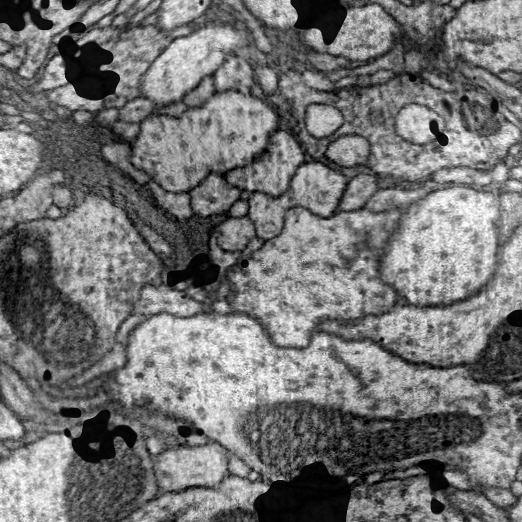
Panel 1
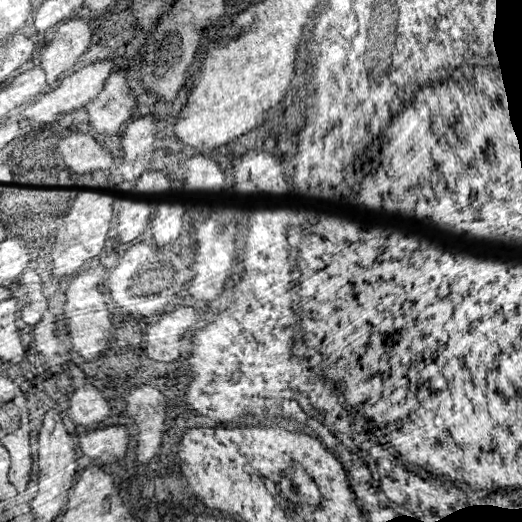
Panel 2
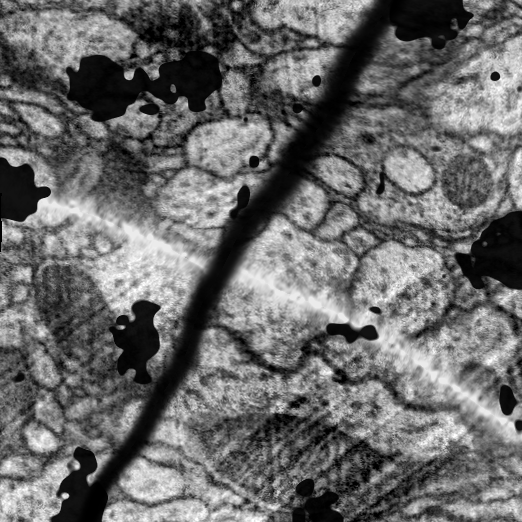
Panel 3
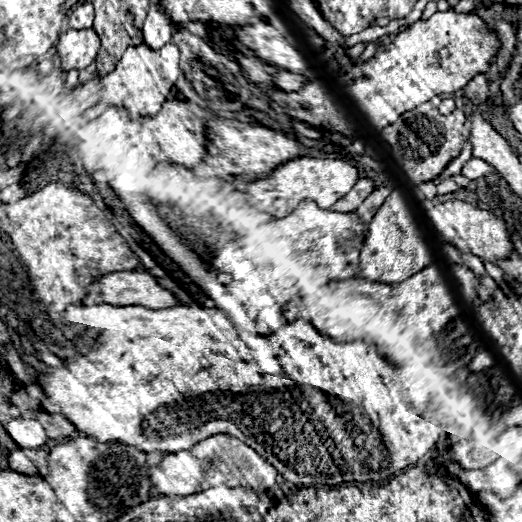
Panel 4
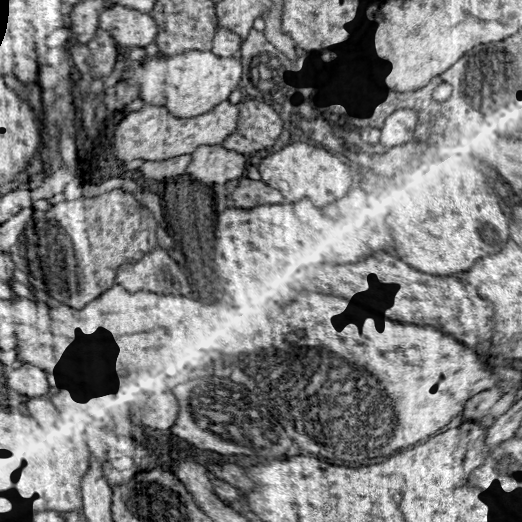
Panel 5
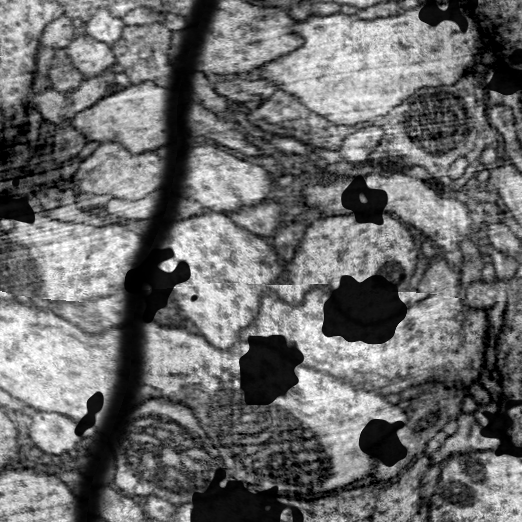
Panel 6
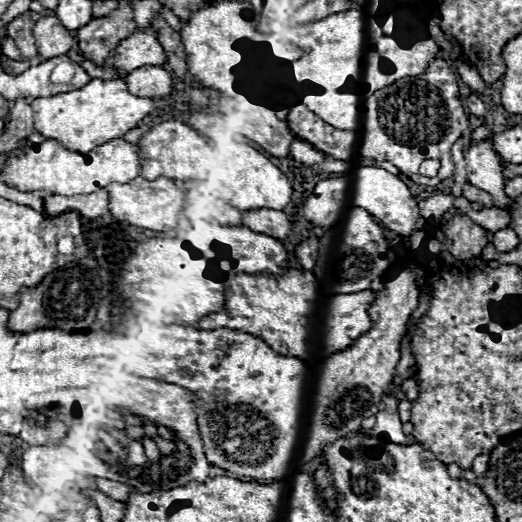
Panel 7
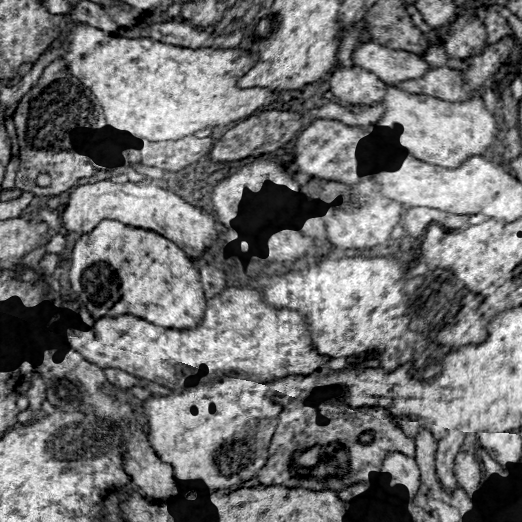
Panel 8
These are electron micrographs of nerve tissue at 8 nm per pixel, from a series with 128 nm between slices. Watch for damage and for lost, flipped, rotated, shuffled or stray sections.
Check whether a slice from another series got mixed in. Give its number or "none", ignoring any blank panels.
2

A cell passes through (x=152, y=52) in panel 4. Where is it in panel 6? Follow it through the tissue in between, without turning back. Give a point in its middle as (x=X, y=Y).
(x=144, y=118)

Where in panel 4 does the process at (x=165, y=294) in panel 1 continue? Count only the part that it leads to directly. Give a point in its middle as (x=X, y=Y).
(x=129, y=289)

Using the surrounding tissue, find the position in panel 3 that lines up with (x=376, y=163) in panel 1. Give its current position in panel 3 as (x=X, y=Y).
(x=362, y=192)

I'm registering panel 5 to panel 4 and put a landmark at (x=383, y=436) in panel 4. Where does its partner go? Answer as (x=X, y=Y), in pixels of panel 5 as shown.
(x=419, y=406)

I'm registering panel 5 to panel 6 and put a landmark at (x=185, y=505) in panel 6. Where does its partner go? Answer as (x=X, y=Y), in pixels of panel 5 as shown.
(x=242, y=462)

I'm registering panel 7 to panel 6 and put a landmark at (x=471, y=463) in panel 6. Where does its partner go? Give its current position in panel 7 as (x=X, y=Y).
(x=388, y=462)

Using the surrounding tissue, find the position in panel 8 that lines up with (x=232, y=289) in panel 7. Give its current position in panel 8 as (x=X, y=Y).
(x=285, y=333)

